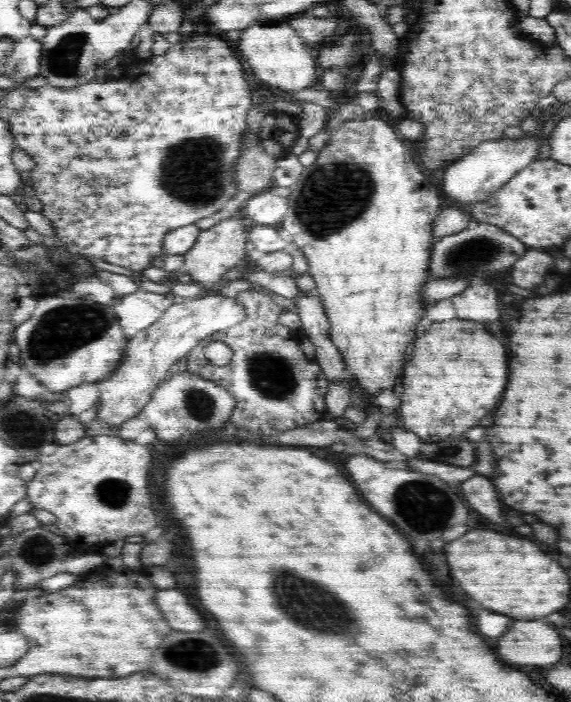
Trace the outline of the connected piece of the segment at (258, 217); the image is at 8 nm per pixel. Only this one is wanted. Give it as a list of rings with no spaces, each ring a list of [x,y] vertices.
[[[267,189],[249,198],[238,212],[258,224],[278,227],[289,212],[289,204],[286,198],[278,196],[274,190]]]

